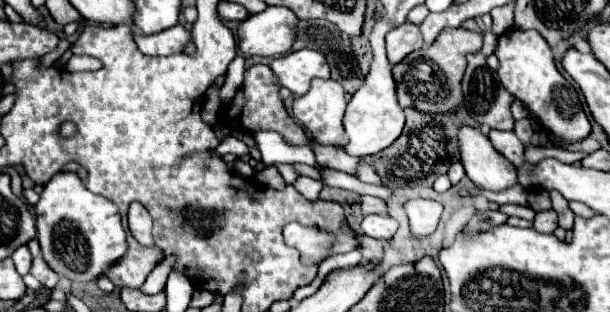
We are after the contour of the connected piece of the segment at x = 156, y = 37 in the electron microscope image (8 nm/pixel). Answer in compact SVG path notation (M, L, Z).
M181 24L149 36L133 32L133 40L145 56L169 56L175 52L183 52L183 46L189 42L189 38L191 34Z

